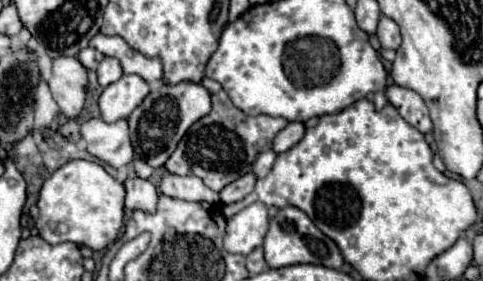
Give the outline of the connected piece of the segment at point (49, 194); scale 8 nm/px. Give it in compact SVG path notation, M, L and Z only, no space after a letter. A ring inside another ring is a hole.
M71 160L43 182L37 200L39 216L35 226L49 244L73 242L99 252L111 246L119 236L123 226L123 200L123 184L109 176L103 166L87 160Z

